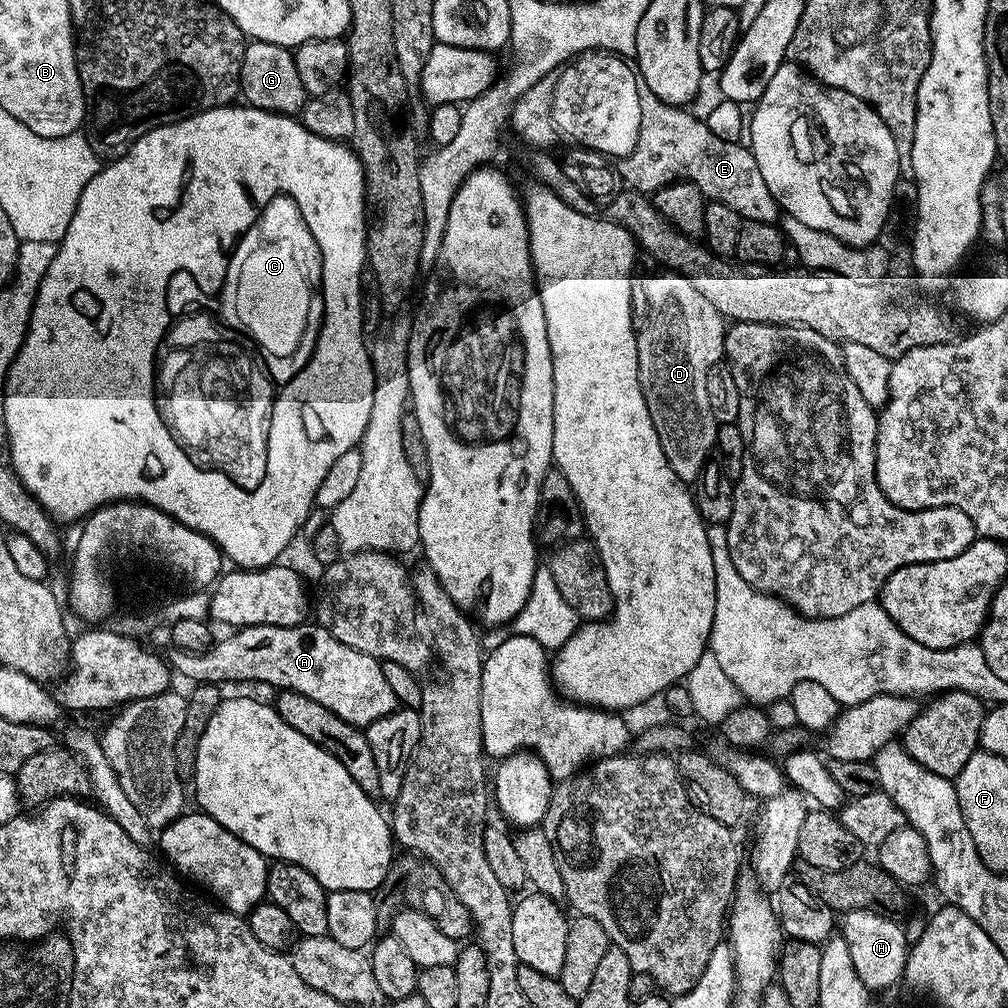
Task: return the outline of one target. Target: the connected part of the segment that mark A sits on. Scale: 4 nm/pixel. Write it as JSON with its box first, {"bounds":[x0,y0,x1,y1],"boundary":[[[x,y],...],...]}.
{"bounds":[166,622,398,729],"boundary":[[[305,622],[294,626],[250,625],[231,634],[233,636],[228,636],[225,640],[217,639],[205,652],[183,652],[172,648],[166,659],[173,673],[177,677],[185,676],[192,680],[193,685],[225,686],[224,684],[232,684],[235,680],[257,680],[260,684],[269,684],[272,690],[306,694],[306,698],[314,698],[314,702],[326,706],[326,710],[334,710],[338,718],[362,729],[367,729],[378,718],[386,718],[398,707],[394,691],[390,690],[389,683],[383,678],[381,661],[338,642],[338,638],[331,636],[319,623]]]}

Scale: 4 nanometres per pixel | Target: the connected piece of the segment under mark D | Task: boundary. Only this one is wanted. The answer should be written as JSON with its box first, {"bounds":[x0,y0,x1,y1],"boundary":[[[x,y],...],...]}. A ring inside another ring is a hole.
{"bounds":[636,270,726,482],"boundary":[[[671,270],[661,271],[661,276],[652,276],[644,284],[642,295],[648,300],[647,319],[639,325],[636,345],[638,346],[638,370],[640,371],[640,385],[642,386],[642,394],[646,398],[646,406],[650,410],[650,418],[654,430],[658,430],[658,442],[662,442],[662,450],[666,454],[666,458],[670,462],[670,466],[674,470],[674,474],[678,474],[678,478],[685,482],[695,482],[700,476],[700,471],[708,463],[713,455],[716,447],[716,430],[717,423],[714,414],[710,410],[710,398],[706,395],[706,374],[710,374],[710,366],[721,363],[724,355],[724,333],[726,331],[726,320],[720,315],[718,310],[710,304],[709,299],[701,295],[697,288],[693,287],[693,283],[689,278],[681,276],[677,272]]]}

